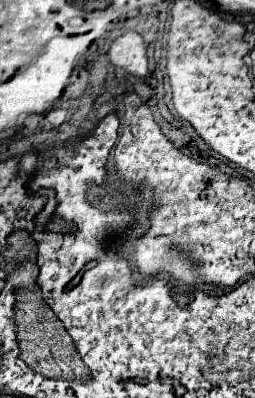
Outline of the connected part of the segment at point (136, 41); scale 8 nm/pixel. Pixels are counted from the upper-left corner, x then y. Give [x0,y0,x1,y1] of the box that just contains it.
[108,32,148,78]

